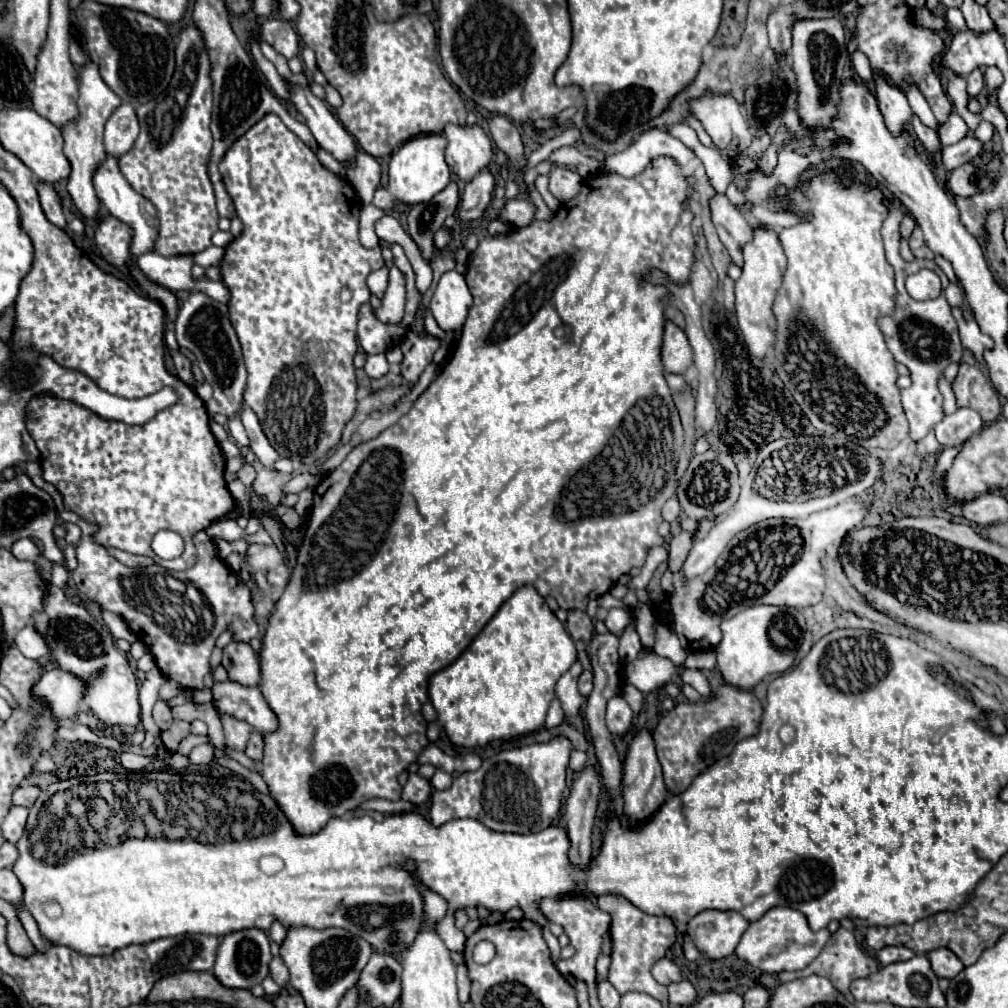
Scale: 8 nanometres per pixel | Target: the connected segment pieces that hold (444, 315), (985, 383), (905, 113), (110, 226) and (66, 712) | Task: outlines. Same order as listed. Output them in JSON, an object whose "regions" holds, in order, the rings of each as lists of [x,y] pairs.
{"regions":[[[[455,270],[445,272],[429,304],[429,310],[435,316],[439,328],[445,332],[461,330],[469,308],[471,308],[471,294],[465,278]]],[[[961,362],[957,378],[951,382],[951,388],[957,398],[957,406],[973,408],[989,424],[1001,416],[1001,400],[997,390],[983,374],[981,368]]],[[[875,76],[875,98],[893,136],[899,136],[911,128],[913,110],[907,102],[907,96],[891,86],[883,76]]],[[[113,216],[101,218],[95,230],[95,246],[107,262],[115,266],[127,266],[131,258],[129,244],[131,244],[131,232],[123,222],[119,222]]],[[[53,668],[41,676],[33,686],[33,694],[47,702],[59,720],[73,720],[79,710],[79,702],[85,696],[87,684],[67,670]]]]}

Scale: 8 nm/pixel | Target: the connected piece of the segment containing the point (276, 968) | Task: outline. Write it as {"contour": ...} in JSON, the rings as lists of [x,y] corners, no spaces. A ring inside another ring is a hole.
{"contour":[[[273,956],[271,964],[269,964],[269,976],[279,984],[279,986],[285,986],[287,980],[289,980],[289,970],[285,966],[285,962],[281,960],[281,956]]]}

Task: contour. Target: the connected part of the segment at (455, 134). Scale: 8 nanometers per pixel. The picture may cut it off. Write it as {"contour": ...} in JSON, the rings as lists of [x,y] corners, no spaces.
{"contour":[[[455,126],[445,128],[447,148],[445,160],[461,182],[471,182],[493,158],[493,148],[487,134],[479,126]]]}

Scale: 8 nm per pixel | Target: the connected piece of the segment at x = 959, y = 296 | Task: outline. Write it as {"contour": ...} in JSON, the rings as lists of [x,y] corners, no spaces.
{"contour":[[[949,284],[947,290],[945,290],[945,298],[947,298],[947,302],[949,302],[953,308],[961,308],[965,320],[971,320],[971,318],[973,318],[971,310],[967,308],[967,302],[965,302],[965,298],[963,298],[963,292],[961,292],[959,284]]]}

